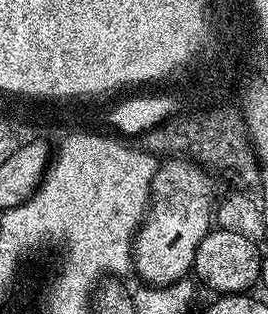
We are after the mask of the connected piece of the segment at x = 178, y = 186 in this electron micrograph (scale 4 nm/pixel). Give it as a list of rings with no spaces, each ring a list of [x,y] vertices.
[[[168,159],[157,168],[146,220],[136,232],[134,242],[134,273],[145,286],[174,284],[193,272],[198,243],[213,228],[218,200],[216,185],[207,176],[211,177],[187,159]]]

